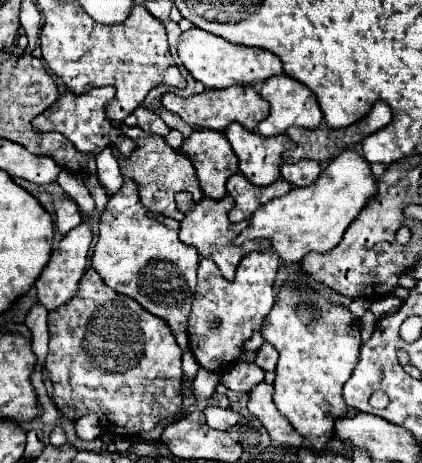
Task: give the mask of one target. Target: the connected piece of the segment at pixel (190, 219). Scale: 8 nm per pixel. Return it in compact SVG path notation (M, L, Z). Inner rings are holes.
M177 193L177 207L185 213L183 221L181 221L181 231L179 231L179 239L187 245L197 247L201 257L213 259L217 263L217 267L221 269L221 275L225 279L233 279L235 277L235 269L239 265L239 261L243 259L243 255L247 253L243 247L233 245L235 237L249 225L249 221L241 221L241 223L231 223L229 221L229 211L235 207L233 197L223 197L219 201L203 197L199 203L193 201L193 197L189 193Z

